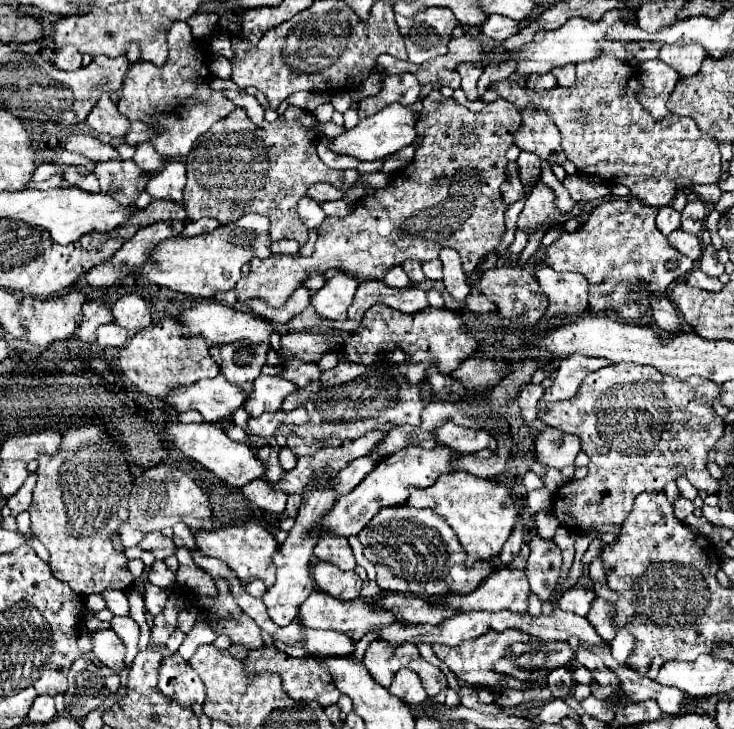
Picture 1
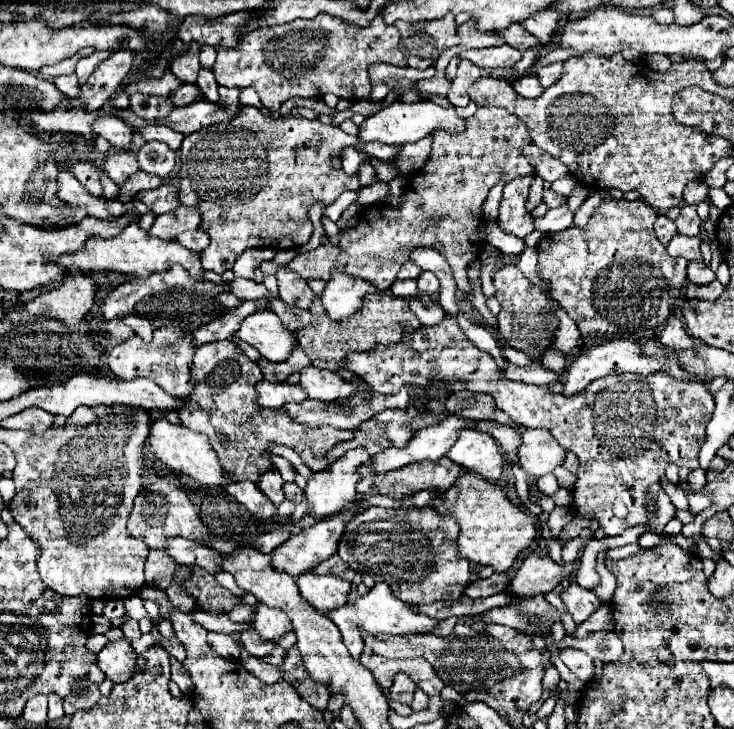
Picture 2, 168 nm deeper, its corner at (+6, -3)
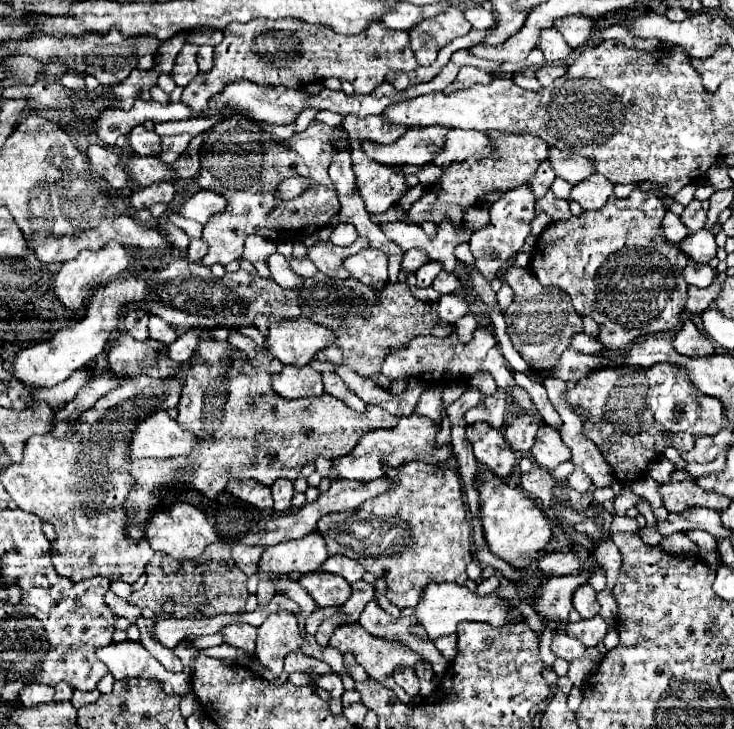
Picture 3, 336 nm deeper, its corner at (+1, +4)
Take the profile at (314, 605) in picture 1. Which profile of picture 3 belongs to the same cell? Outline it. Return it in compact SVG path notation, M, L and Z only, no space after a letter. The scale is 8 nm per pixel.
M455 583L427 585L427 589L423 589L423 597L419 599L419 605L415 605L413 611L415 611L415 619L425 627L425 631L431 639L455 633L457 625L463 621L483 621L493 627L501 627L509 621L507 619L509 609L499 597L495 597L495 595L481 597L481 595L471 593L465 585L455 585Z

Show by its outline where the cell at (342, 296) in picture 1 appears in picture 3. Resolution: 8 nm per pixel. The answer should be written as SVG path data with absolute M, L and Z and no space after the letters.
M363 249L357 255L347 257L343 267L349 271L351 279L357 279L377 291L387 285L387 257L379 249Z

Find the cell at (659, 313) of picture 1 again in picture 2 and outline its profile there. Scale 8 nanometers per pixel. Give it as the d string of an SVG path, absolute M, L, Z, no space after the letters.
M670 316L668 322L664 324L660 336L658 336L660 344L672 348L672 350L686 350L686 348L694 348L696 338L692 338L690 334L686 334L686 328L682 324L680 318Z

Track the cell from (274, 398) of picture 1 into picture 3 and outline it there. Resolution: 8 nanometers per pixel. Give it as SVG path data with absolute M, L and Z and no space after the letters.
M285 365L285 369L277 375L273 375L273 389L285 399L297 399L297 397L317 397L323 393L323 379L321 373L313 371L311 367L291 367Z

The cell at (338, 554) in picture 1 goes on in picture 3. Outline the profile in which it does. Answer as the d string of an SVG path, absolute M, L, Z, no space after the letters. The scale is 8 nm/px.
M345 555L329 557L329 559L323 563L323 571L327 571L327 573L335 573L335 575L341 575L341 577L347 579L349 583L359 581L359 579L363 577L363 573L365 573L365 569L363 569L357 561L349 559L349 557L345 557Z

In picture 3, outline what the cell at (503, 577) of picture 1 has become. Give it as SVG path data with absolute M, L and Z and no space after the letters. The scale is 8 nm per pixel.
M553 551L553 553L545 553L537 559L537 567L543 575L573 575L579 571L581 561L577 557L577 553L561 553L561 551Z

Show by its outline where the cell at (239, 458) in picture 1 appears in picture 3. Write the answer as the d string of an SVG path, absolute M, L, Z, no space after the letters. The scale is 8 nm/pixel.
M157 411L147 417L131 439L131 457L153 457L153 459L169 459L179 455L189 455L199 445L195 433L187 433L179 427L175 419L167 415L167 411Z

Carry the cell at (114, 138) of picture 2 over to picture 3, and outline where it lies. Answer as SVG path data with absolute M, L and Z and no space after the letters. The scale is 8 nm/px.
M137 125L129 131L129 145L139 155L157 155L161 151L159 141L161 141L159 135L147 131L143 125Z

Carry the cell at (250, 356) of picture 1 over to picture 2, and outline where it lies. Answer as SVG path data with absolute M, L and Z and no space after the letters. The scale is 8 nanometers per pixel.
M228 340L198 346L192 358L192 376L198 380L198 384L194 386L194 392L188 394L188 402L178 410L180 424L210 438L228 482L250 480L258 484L264 472L274 470L270 460L272 452L268 448L270 444L294 448L294 452L312 472L320 472L332 462L326 458L326 454L336 444L354 438L354 430L338 430L332 426L310 428L294 422L284 410L260 408L256 404L258 394L254 390L254 384L262 380L260 366L250 362L242 350Z

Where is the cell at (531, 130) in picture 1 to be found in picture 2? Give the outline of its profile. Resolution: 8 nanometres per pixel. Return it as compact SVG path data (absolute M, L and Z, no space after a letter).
M530 144L524 148L526 152L526 158L530 160L530 164L536 168L536 174L542 176L546 182L554 182L566 174L570 174L570 170L566 168L566 164L562 164L560 160L552 158L550 154L542 152L538 146Z

